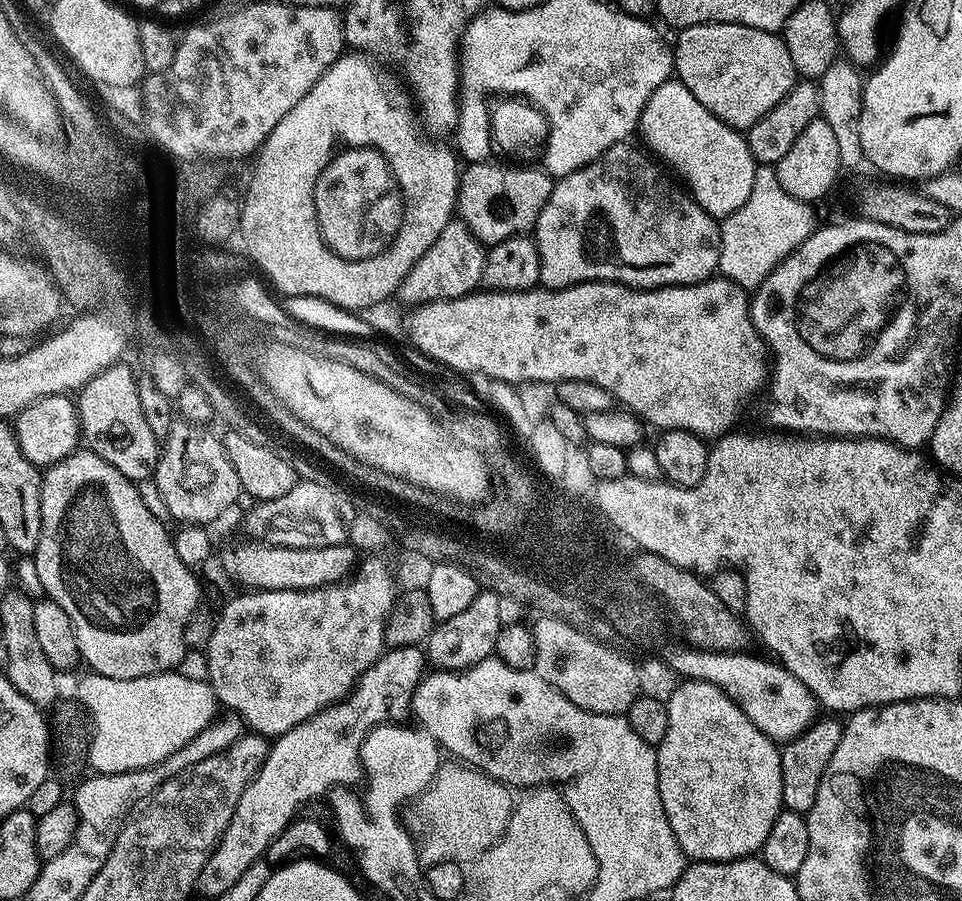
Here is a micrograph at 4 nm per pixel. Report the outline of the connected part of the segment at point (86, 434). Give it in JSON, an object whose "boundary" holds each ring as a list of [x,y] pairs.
{"boundary":[[[124,363],[111,364],[79,389],[80,430],[87,451],[110,462],[110,466],[114,466],[118,474],[126,474],[128,480],[139,482],[155,473],[162,444],[146,423],[146,414],[142,414],[142,402],[138,402],[137,373]]]}

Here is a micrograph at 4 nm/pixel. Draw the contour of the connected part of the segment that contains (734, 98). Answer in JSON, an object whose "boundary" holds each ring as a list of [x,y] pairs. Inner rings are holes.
{"boundary":[[[699,24],[689,28],[681,28],[675,33],[674,40],[674,72],[680,83],[710,110],[710,114],[717,116],[737,130],[746,130],[758,122],[786,94],[793,84],[797,83],[796,67],[790,62],[790,50],[786,50],[783,39],[777,33],[758,30],[741,24]]]}

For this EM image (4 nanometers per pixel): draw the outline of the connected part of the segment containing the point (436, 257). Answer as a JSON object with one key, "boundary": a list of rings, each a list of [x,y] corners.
{"boundary":[[[453,218],[442,230],[442,234],[414,264],[398,289],[408,306],[429,304],[435,300],[456,300],[460,296],[469,295],[481,287],[484,279],[484,263],[486,261],[485,245],[477,238],[466,222]]]}

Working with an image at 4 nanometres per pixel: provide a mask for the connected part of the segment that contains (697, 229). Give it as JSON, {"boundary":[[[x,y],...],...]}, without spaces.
{"boundary":[[[625,142],[610,146],[610,150],[603,152],[594,162],[574,170],[574,174],[559,177],[553,183],[546,206],[542,206],[542,214],[538,214],[534,229],[534,239],[540,251],[540,284],[545,288],[568,288],[571,284],[611,282],[622,284],[625,288],[647,290],[670,288],[673,284],[701,284],[703,280],[713,279],[714,273],[720,267],[720,224],[717,217],[706,214],[706,210],[702,210],[702,206],[698,206],[698,202],[683,187],[675,188],[664,177],[663,171],[665,169],[647,151],[639,152],[632,142]]]}

